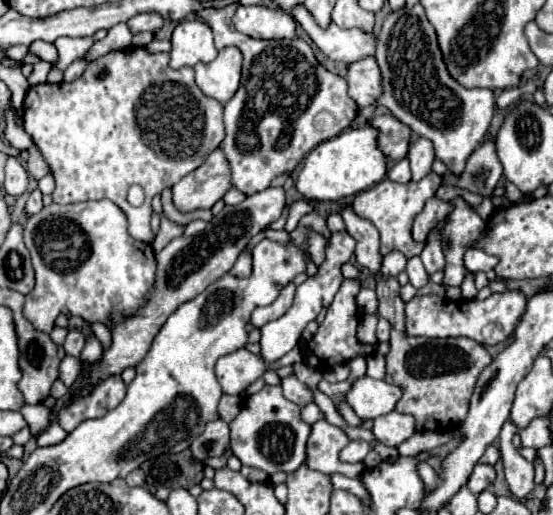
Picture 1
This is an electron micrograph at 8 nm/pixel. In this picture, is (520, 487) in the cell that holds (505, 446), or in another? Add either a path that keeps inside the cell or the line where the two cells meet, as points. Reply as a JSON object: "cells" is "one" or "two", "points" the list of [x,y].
{"cells":"one","points":[[518,467]]}

